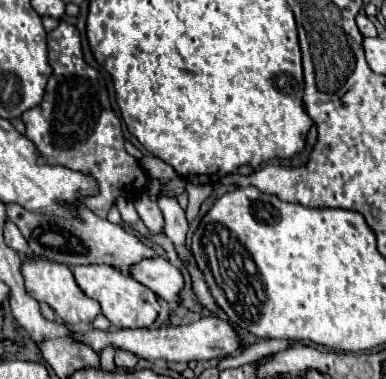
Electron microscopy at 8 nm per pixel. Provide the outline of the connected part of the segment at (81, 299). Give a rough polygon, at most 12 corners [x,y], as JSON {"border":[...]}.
{"border":[[21,266],[27,292],[65,324],[91,324],[101,306],[81,292],[69,266]]}

